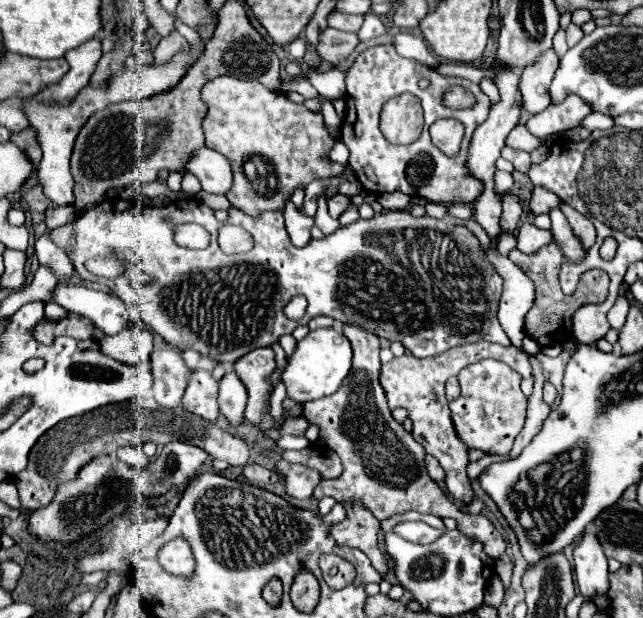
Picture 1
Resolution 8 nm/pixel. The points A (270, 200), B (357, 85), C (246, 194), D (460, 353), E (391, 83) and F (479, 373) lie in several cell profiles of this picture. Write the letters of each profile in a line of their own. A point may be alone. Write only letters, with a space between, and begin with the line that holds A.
A C
B E
D
F

